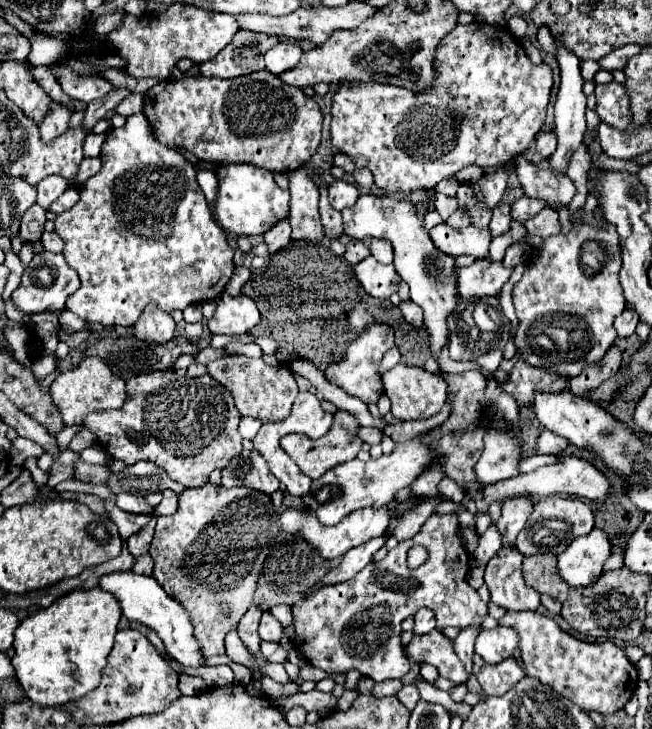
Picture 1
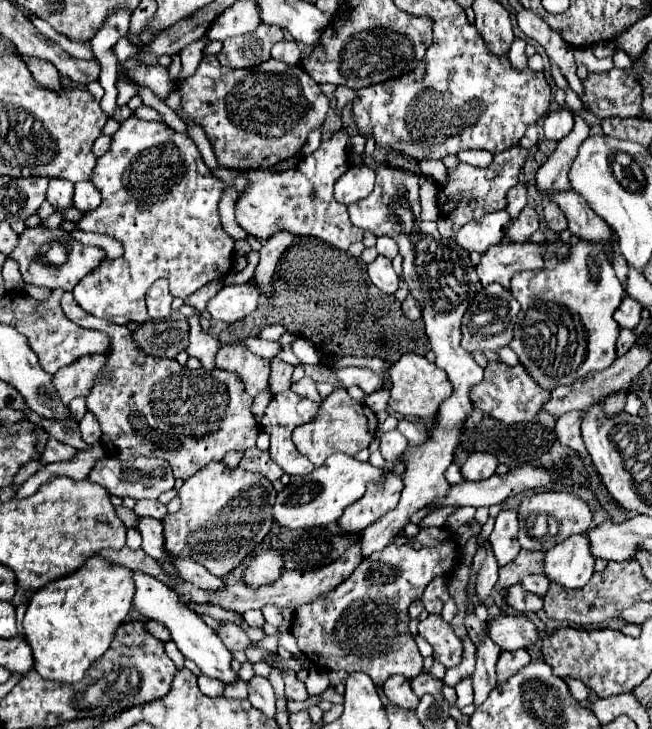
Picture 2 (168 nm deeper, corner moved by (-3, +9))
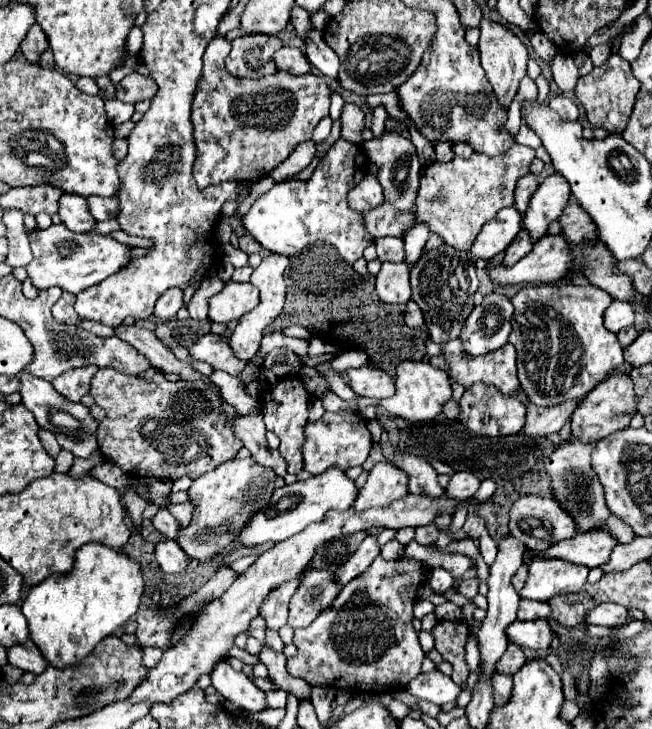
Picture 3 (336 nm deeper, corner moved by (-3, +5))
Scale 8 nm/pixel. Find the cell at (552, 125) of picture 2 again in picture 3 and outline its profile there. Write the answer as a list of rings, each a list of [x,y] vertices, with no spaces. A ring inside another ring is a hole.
[[[555,96],[549,100],[549,106],[563,116],[563,120],[577,120],[579,118],[579,108],[573,100],[569,100],[567,96]]]

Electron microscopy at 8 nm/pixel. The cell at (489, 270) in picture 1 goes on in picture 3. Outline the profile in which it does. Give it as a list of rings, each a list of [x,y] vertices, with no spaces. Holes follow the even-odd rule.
[[[557,234],[557,236],[543,236],[533,244],[533,250],[521,258],[513,268],[507,268],[503,264],[495,264],[491,268],[491,278],[501,284],[555,284],[561,278],[567,276],[567,272],[573,266],[573,256],[569,242]]]

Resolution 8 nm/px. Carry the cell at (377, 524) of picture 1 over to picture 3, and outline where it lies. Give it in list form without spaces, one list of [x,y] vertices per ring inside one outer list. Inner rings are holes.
[[[379,462],[369,470],[369,478],[361,488],[353,508],[365,510],[371,506],[387,506],[393,500],[407,496],[407,472],[391,462]]]

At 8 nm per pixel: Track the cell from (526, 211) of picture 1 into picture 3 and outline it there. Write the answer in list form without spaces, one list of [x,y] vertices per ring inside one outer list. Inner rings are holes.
[[[521,230],[521,232],[517,234],[517,238],[511,242],[511,246],[505,250],[503,264],[505,264],[505,266],[513,266],[513,264],[519,262],[523,256],[527,256],[527,254],[531,252],[531,248],[533,248],[531,238],[527,236],[525,230]]]

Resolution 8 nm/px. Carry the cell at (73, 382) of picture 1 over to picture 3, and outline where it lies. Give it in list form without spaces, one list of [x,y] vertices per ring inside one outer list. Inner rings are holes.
[[[95,366],[87,368],[75,368],[71,372],[63,372],[53,380],[53,386],[61,396],[65,396],[71,402],[79,402],[85,394],[89,394],[89,382],[95,374]]]

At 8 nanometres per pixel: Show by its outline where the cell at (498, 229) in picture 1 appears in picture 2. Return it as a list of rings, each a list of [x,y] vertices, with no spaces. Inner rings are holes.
[[[519,182],[517,186],[513,186],[507,192],[507,214],[511,216],[511,220],[515,220],[519,216],[519,212],[523,210],[523,206],[527,204],[527,194],[525,194],[525,184]]]

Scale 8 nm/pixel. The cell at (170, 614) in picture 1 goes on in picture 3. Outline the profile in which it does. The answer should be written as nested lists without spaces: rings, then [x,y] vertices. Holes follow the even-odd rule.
[[[227,662],[217,664],[211,672],[211,680],[215,690],[233,706],[247,712],[263,712],[267,710],[265,694],[249,680],[243,672],[235,672]]]

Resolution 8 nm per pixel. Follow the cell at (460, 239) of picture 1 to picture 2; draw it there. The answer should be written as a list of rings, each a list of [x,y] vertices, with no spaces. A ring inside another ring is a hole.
[[[491,212],[477,220],[467,222],[459,232],[455,232],[455,242],[459,242],[465,250],[487,252],[493,244],[499,244],[503,234],[507,232],[511,220],[507,212]]]

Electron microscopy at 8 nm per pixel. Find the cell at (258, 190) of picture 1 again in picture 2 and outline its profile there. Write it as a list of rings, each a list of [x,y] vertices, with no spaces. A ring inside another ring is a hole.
[[[343,130],[333,134],[329,140],[323,140],[313,154],[303,158],[303,166],[285,172],[243,172],[249,184],[235,202],[239,226],[261,240],[273,236],[279,230],[287,230],[297,236],[321,238],[329,244],[335,244],[339,250],[347,250],[349,244],[361,240],[363,230],[349,222],[347,206],[333,198],[333,184],[347,170],[347,140],[349,136]]]

